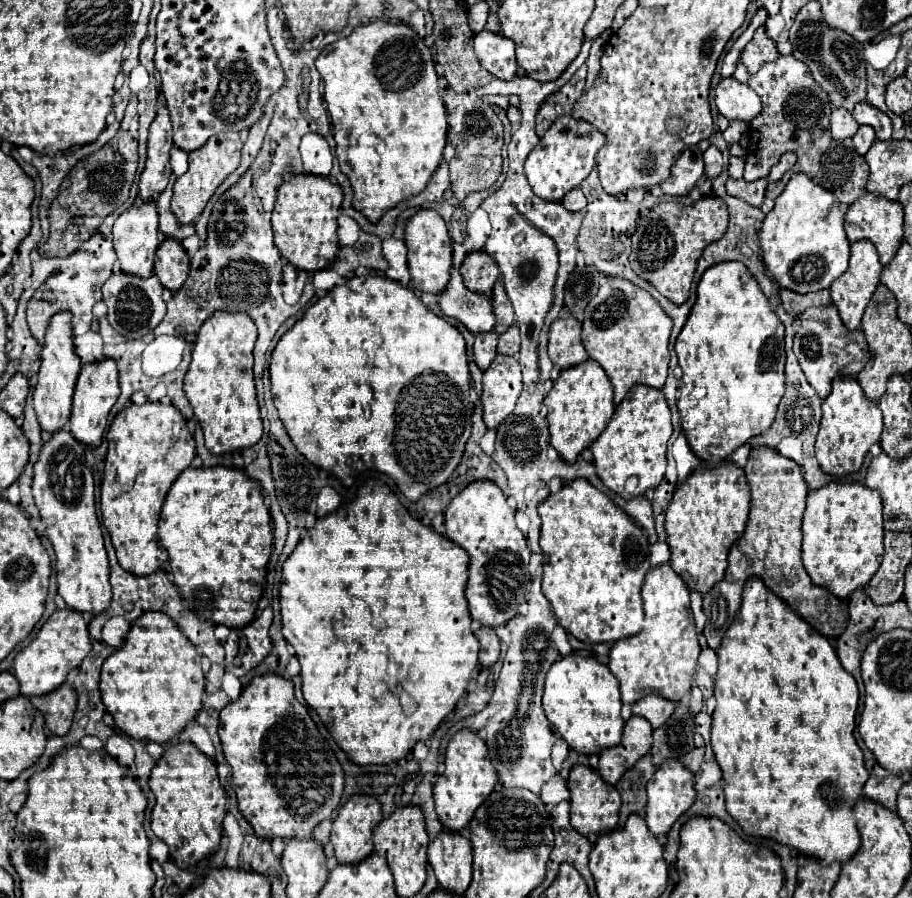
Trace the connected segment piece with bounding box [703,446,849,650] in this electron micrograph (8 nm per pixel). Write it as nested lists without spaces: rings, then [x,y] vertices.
[[[761,446],[751,450],[749,462],[743,470],[751,488],[751,514],[741,540],[737,540],[729,552],[729,568],[725,578],[703,596],[703,610],[707,614],[703,634],[707,638],[707,646],[713,650],[721,646],[727,628],[739,612],[743,586],[751,576],[761,578],[775,596],[805,618],[805,622],[819,634],[833,640],[839,638],[849,622],[847,602],[839,600],[825,588],[817,588],[801,562],[801,522],[807,500],[807,484],[803,480],[801,466],[781,456],[777,450]]]

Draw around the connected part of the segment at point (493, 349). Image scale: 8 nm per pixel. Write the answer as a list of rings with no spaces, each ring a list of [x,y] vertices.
[[[493,330],[485,334],[475,334],[473,352],[475,352],[475,362],[479,370],[487,370],[497,356],[497,334]]]

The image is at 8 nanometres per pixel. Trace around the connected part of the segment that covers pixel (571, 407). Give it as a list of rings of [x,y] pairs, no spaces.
[[[587,360],[579,366],[567,368],[555,380],[551,392],[543,400],[547,406],[547,422],[551,434],[551,446],[559,452],[559,456],[573,464],[579,454],[597,440],[597,436],[609,424],[615,404],[613,404],[613,386],[609,386],[609,378],[605,378],[605,370],[597,366],[597,362]]]

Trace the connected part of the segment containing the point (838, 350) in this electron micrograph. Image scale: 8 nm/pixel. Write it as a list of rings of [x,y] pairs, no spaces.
[[[833,304],[809,308],[805,310],[805,314],[799,316],[799,320],[801,326],[795,334],[793,352],[801,364],[803,374],[807,376],[807,382],[813,386],[817,396],[827,398],[827,394],[831,392],[831,382],[837,376],[857,376],[863,370],[865,362],[869,360],[869,346],[861,330],[851,332],[845,328]]]

